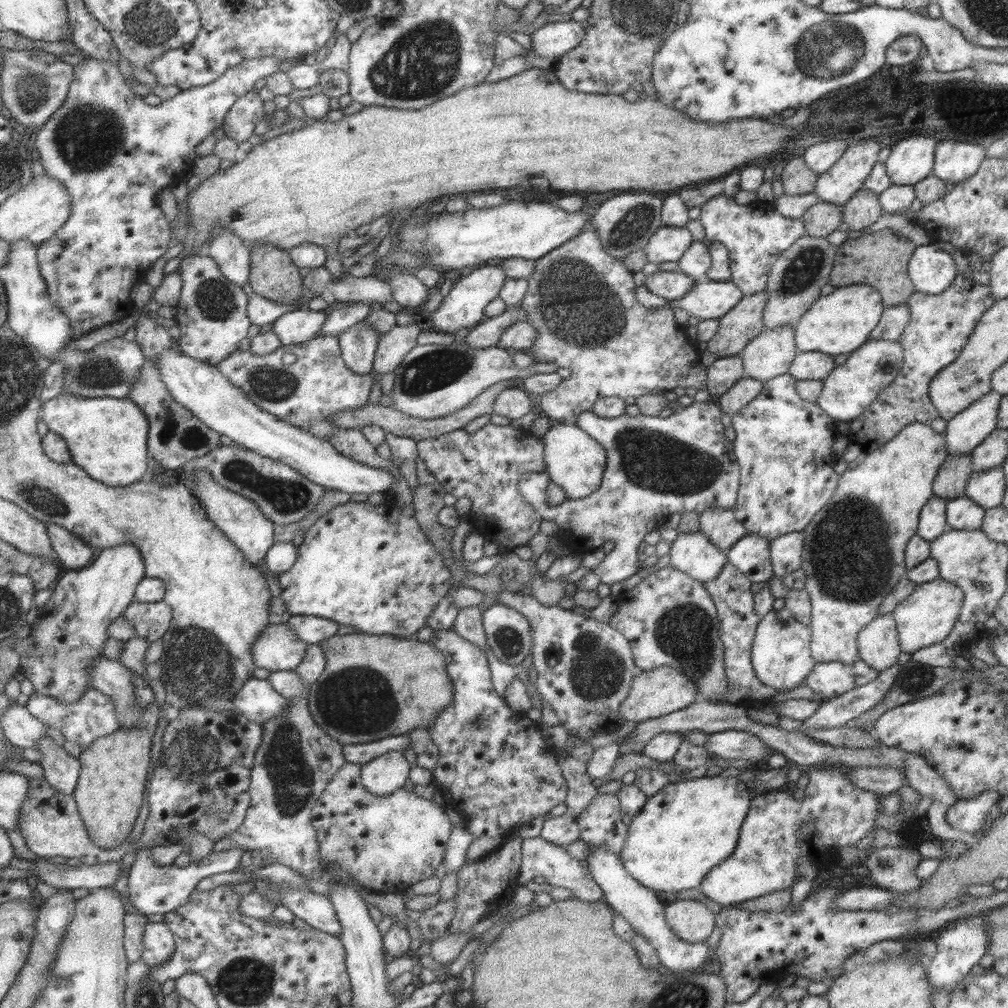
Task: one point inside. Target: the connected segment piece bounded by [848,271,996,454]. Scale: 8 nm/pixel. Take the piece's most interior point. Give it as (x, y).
(939, 326)

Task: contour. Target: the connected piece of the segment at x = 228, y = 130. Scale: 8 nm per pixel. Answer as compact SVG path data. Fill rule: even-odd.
M256 90L240 96L223 117L220 134L237 143L247 141L255 130L255 124L264 114L261 98Z

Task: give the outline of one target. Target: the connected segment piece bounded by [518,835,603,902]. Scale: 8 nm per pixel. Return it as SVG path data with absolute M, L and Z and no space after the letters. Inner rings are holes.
M539 835L522 839L520 847L522 857L518 874L519 885L526 884L529 880L533 880L534 876L540 876L540 879L546 884L567 888L567 890L573 893L573 898L581 902L602 902L603 893L601 888L597 886L596 882L593 882L593 879L590 879L586 875L581 861L567 854L564 847L551 844L543 840Z

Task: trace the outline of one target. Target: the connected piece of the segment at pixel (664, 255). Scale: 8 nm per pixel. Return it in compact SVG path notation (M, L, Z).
M661 224L648 238L643 251L648 262L658 265L660 262L678 261L693 241L686 226Z

